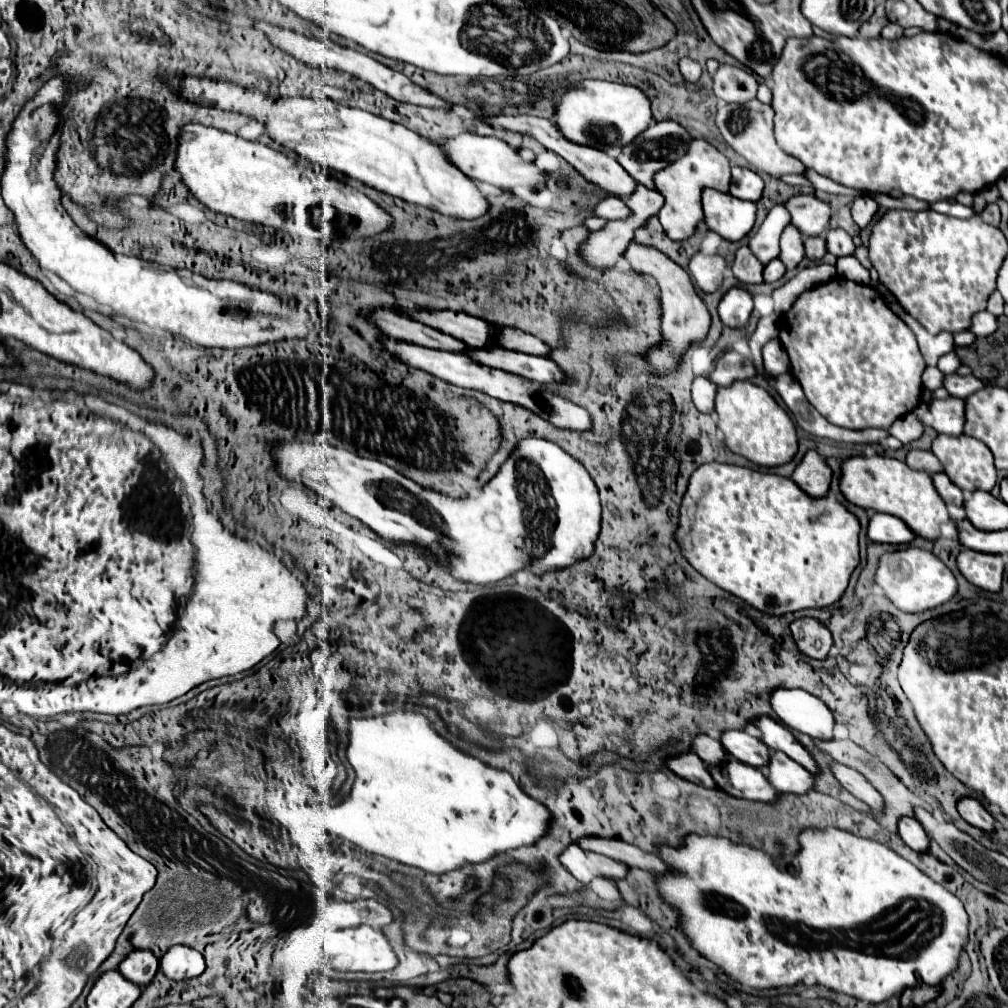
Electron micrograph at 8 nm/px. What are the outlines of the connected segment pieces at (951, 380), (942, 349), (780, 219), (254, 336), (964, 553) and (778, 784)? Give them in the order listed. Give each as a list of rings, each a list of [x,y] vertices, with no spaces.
[[[951,374],[951,376],[945,376],[945,390],[951,394],[951,396],[957,396],[957,398],[967,398],[971,394],[975,394],[977,390],[985,388],[987,384],[979,378],[975,378],[973,374],[971,376],[957,376],[957,374]]]
[[[884,293],[882,298],[886,301],[889,308],[917,334],[917,342],[919,342],[919,348],[921,348],[921,354],[923,354],[927,366],[935,366],[937,360],[939,360],[939,356],[943,356],[943,354],[947,354],[947,352],[953,350],[953,336],[949,332],[929,334],[915,318],[909,316],[890,293]]]
[[[773,206],[757,234],[749,240],[749,248],[761,264],[769,264],[773,258],[779,256],[779,236],[787,224],[789,214],[785,206]]]
[[[51,78],[39,90],[39,94],[25,106],[25,110],[21,110],[17,122],[13,122],[13,128],[7,136],[7,154],[5,154],[7,164],[1,182],[3,200],[9,206],[9,210],[15,214],[17,226],[23,234],[23,242],[33,252],[39,266],[57,274],[67,284],[73,284],[77,292],[91,296],[97,304],[111,306],[117,316],[135,322],[135,326],[141,324],[151,328],[163,328],[171,334],[183,334],[183,338],[197,338],[199,346],[243,348],[243,346],[257,346],[263,342],[277,342],[279,338],[305,338],[311,328],[311,316],[305,310],[299,310],[295,304],[281,302],[279,298],[267,292],[259,292],[255,288],[247,288],[237,282],[207,280],[189,270],[175,270],[155,262],[145,262],[135,256],[113,254],[101,242],[89,238],[75,226],[69,214],[61,208],[61,194],[53,180],[55,150],[59,146],[57,132],[61,124],[57,110],[63,104],[65,86],[67,84],[63,78]]]
[[[961,550],[957,558],[957,566],[961,574],[975,586],[989,590],[989,592],[999,592],[1001,582],[1003,582],[1003,556],[999,554],[985,554],[985,552],[975,552],[975,550]]]
[[[773,752],[767,764],[765,778],[779,790],[803,794],[813,788],[813,776],[783,752]]]

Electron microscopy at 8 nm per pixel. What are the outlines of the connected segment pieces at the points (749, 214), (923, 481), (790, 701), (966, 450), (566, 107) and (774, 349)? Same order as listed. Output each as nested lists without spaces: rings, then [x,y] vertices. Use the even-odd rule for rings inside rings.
[[[705,188],[703,212],[709,230],[717,232],[725,240],[739,242],[755,224],[755,204],[739,200],[731,194]]]
[[[855,456],[845,460],[841,470],[843,474],[841,474],[839,488],[849,502],[865,510],[879,510],[879,512],[893,514],[901,518],[915,534],[927,540],[939,538],[941,524],[949,522],[947,506],[943,498],[937,494],[933,480],[927,472],[911,470],[905,462],[889,456],[871,456],[871,458]]]
[[[775,688],[769,694],[769,704],[789,728],[821,740],[829,740],[833,736],[833,714],[813,694],[805,690]]]
[[[939,434],[933,440],[933,454],[941,460],[945,474],[961,488],[961,490],[985,490],[989,492],[995,482],[997,482],[997,470],[993,464],[993,454],[991,450],[977,438],[971,438],[967,434],[961,436],[949,436],[949,434]]]
[[[585,80],[559,98],[555,122],[563,136],[571,142],[579,142],[593,148],[599,148],[599,144],[627,146],[649,128],[649,124],[653,122],[653,112],[651,100],[637,86]]]
[[[771,340],[763,346],[763,368],[765,368],[765,372],[769,374],[771,380],[775,380],[777,376],[789,372],[791,364],[789,364],[787,352],[783,350],[779,340]],[[765,352],[767,352],[767,356],[765,356]]]

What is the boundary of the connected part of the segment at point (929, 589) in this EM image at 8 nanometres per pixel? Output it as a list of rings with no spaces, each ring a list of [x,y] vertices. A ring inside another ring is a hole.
[[[915,546],[883,554],[879,570],[875,574],[875,582],[885,590],[887,598],[891,598],[891,602],[895,602],[895,606],[901,608],[903,612],[935,608],[951,600],[957,592],[957,580],[953,572],[933,552]]]

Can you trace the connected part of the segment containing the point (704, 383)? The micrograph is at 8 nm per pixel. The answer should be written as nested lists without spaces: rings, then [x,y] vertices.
[[[695,376],[693,386],[691,386],[691,394],[693,394],[693,404],[697,406],[699,412],[705,412],[705,414],[713,414],[715,412],[717,386],[709,378]]]

